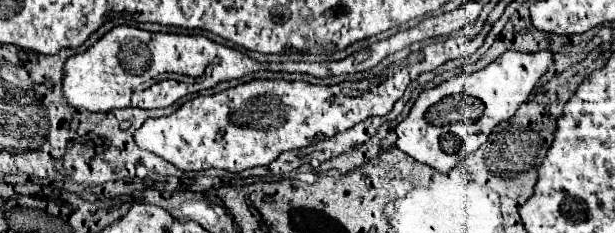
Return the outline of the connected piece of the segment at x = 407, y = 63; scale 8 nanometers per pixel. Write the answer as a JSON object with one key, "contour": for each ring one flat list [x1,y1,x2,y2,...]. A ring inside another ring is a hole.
{"contour":[[484,24,482,32,472,40,450,36,448,40,412,52,402,64,392,66,392,74,388,74,378,86,370,86,368,80,340,82,336,86,316,86,302,80,252,80,220,94,196,96,166,118,146,120,134,140,138,146,148,148,182,170,222,168,242,172,254,166,268,166,282,152,312,144,318,134,332,136,366,118,386,116,402,98,406,86,422,72,430,72,448,60,474,54,488,34,486,28,488,24]]}

